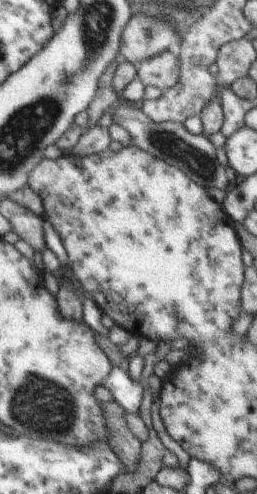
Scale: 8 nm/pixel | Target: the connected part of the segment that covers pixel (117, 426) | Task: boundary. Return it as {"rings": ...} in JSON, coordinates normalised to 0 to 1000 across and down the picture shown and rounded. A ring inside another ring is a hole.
{"rings":[[[455,814],[397,816],[412,862],[428,872],[420,895],[444,917],[471,931],[482,957],[537,951],[553,923],[553,901],[518,881],[486,850],[490,832]]]}

